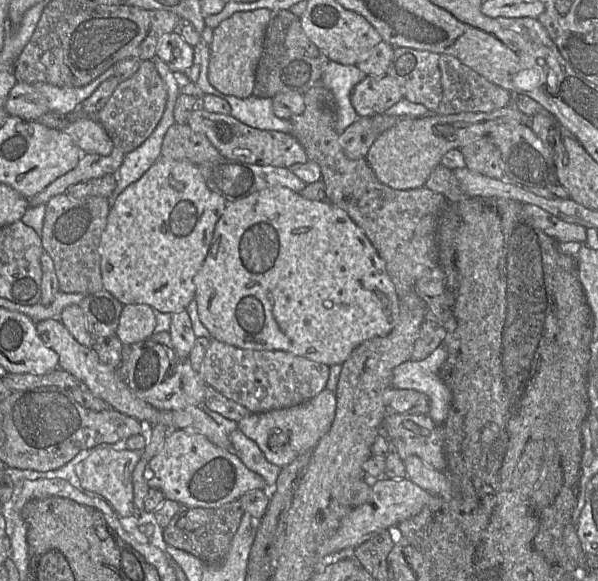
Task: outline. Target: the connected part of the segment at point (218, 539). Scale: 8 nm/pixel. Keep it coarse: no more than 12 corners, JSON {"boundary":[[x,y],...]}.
{"boundary":[[181,505],[167,545],[209,565],[224,560],[244,513]]}

